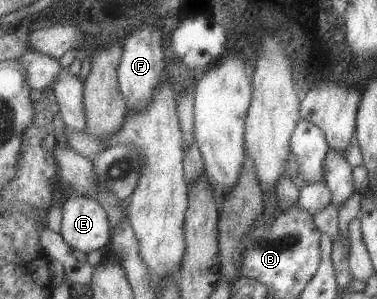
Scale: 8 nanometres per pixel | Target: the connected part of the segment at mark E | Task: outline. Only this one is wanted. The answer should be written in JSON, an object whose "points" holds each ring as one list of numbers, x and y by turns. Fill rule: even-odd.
{"points":[[69,197,61,208,58,233,69,247,87,254,109,243,111,229,107,215,93,198]]}

